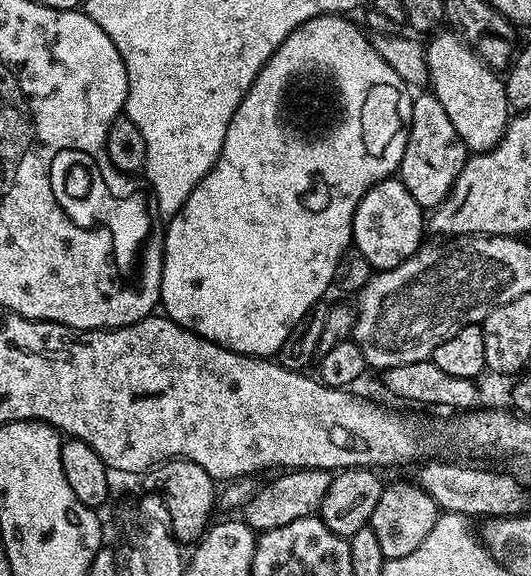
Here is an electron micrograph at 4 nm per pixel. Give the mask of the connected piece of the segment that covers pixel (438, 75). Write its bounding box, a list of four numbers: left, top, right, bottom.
[425,31,511,154]

